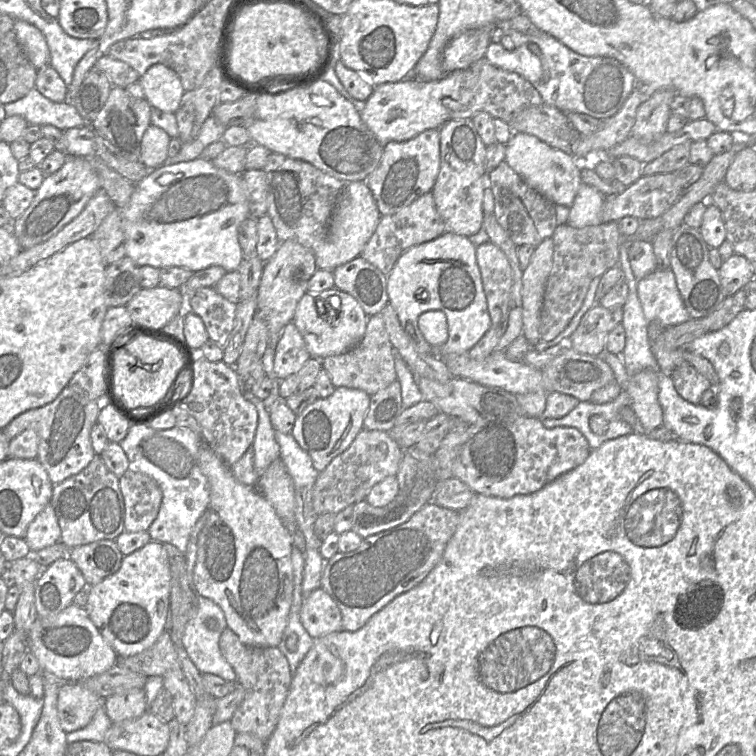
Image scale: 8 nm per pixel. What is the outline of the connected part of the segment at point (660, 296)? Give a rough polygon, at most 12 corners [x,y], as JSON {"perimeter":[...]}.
{"perimeter":[[671,269],[638,281],[648,323],[663,327],[691,319]]}

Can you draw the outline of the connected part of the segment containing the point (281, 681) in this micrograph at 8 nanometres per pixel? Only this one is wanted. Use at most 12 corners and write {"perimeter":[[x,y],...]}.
{"perimeter":[[229,627],[219,648],[244,699],[237,733],[267,741],[292,675],[277,647],[244,645]]}

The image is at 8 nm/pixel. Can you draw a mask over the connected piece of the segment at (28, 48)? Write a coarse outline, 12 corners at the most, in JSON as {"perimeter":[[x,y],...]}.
{"perimeter":[[15,19],[20,45],[36,70],[50,51],[41,30]]}

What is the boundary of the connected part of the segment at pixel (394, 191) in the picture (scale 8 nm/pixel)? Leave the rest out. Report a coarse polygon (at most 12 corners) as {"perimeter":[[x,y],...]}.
{"perimeter":[[440,131],[390,141],[367,177],[381,215],[432,191]]}

